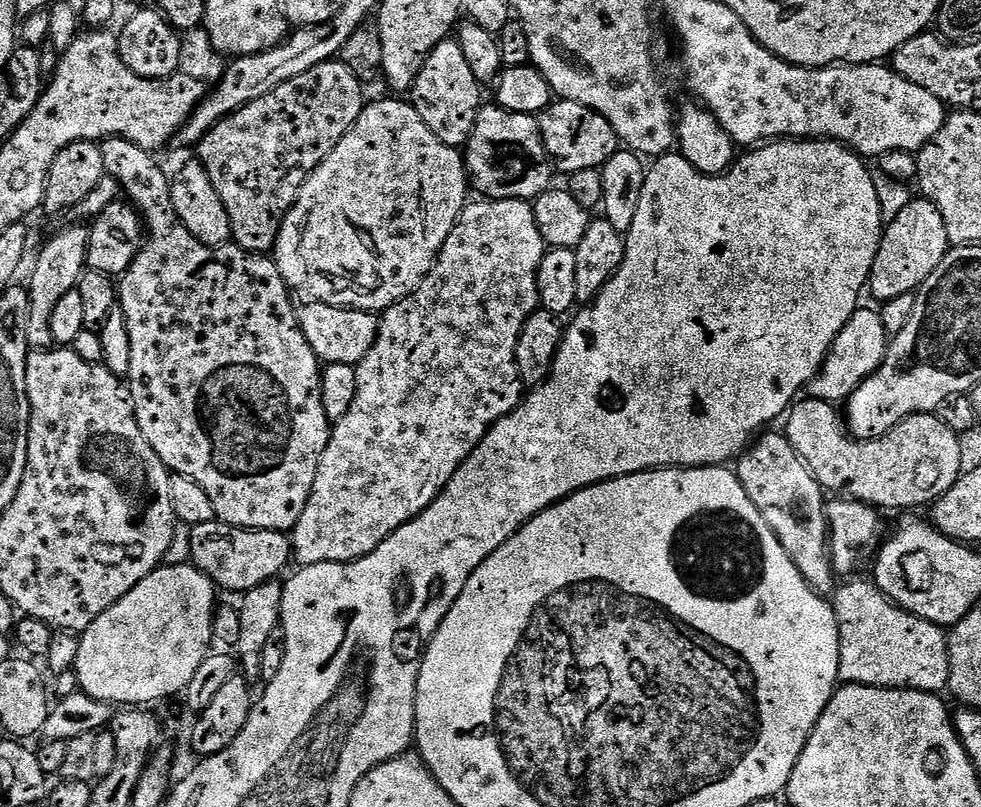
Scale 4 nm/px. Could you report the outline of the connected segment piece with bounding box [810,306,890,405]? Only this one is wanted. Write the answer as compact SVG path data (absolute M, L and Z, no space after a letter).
M861 306L850 318L840 332L840 337L832 344L832 351L824 361L819 374L812 379L810 396L813 400L825 400L828 404L839 405L847 402L862 386L864 380L873 376L884 362L888 353L890 332L884 329L884 320L876 312L871 312L867 306Z

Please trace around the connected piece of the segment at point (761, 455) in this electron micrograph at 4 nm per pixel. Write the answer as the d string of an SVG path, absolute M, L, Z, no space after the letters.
M776 430L765 431L735 461L736 477L742 482L742 490L746 490L750 502L758 506L758 514L766 518L766 526L770 526L778 542L782 542L782 550L790 554L790 562L798 566L802 578L806 578L814 591L831 593L837 587L838 577L832 568L832 555L828 552L826 493L794 446L790 446L787 435L780 433L779 436L772 431Z

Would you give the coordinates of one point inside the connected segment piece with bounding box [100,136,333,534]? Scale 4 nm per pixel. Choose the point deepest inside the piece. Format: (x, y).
(225, 387)

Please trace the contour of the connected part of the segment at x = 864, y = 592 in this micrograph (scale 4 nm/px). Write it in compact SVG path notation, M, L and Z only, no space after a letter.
M864 578L841 583L834 592L836 621L840 627L841 681L871 688L913 688L919 692L943 693L950 678L945 629L900 608L875 583L867 584L860 579Z

